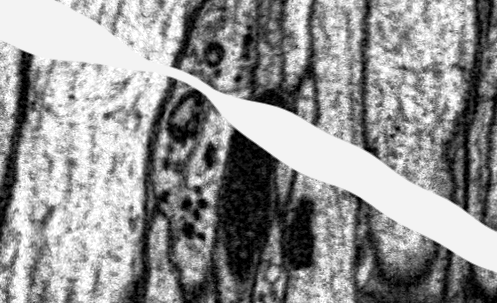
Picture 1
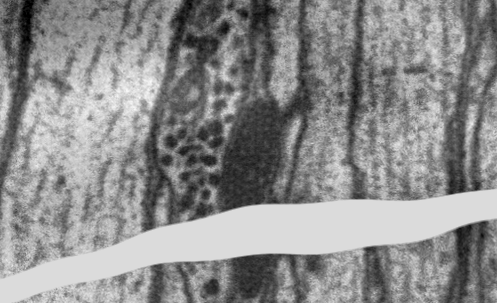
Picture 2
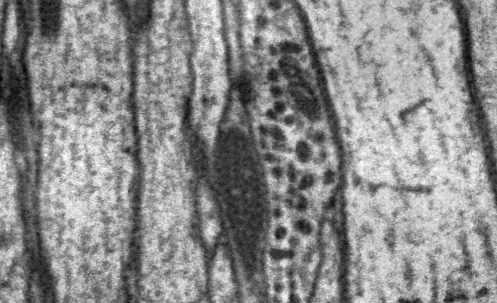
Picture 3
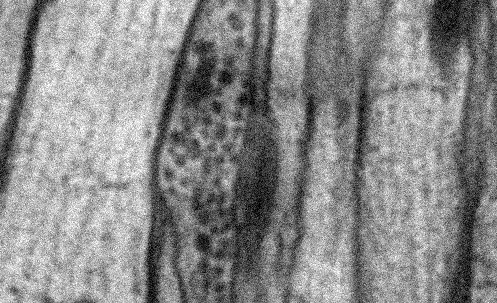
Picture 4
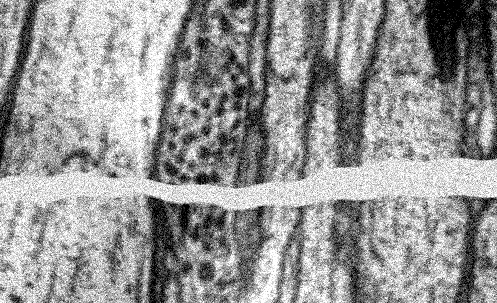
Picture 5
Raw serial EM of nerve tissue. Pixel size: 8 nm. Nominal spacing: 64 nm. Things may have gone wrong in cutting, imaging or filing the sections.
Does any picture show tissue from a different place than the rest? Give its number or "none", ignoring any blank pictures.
none

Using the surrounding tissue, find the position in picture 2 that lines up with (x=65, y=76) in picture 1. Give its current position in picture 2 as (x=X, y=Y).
(x=68, y=32)

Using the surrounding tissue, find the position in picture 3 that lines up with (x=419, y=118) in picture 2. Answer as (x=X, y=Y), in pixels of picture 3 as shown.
(x=73, y=134)

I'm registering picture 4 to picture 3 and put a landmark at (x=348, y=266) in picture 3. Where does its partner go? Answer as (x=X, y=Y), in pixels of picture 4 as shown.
(x=148, y=266)

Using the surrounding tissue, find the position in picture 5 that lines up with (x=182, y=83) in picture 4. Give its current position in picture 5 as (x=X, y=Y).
(x=181, y=71)

